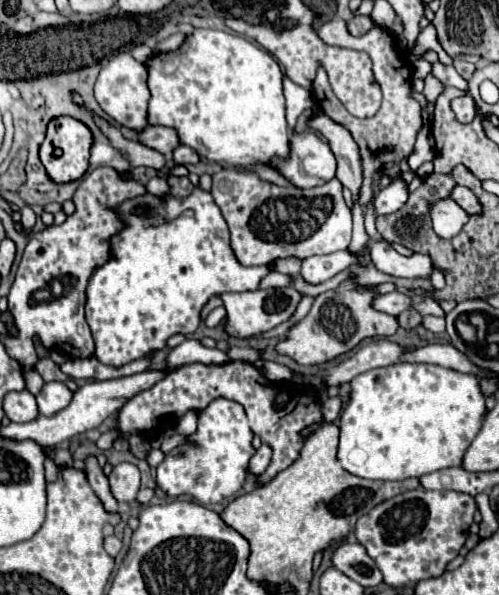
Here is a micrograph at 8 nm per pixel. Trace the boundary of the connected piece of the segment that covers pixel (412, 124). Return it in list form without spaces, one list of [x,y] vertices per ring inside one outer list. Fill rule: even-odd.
[[[341,18],[329,20],[327,24],[323,24],[317,30],[319,38],[329,44],[329,46],[343,46],[343,48],[351,48],[351,50],[361,50],[361,52],[369,52],[369,56],[373,58],[373,72],[377,82],[381,84],[381,92],[383,92],[383,102],[381,108],[375,116],[371,118],[355,118],[351,116],[345,106],[339,102],[339,98],[333,94],[331,84],[327,80],[327,74],[323,68],[317,70],[315,82],[313,82],[313,90],[315,90],[315,98],[319,108],[335,122],[339,122],[341,126],[345,126],[347,130],[351,130],[353,140],[359,146],[359,154],[361,154],[361,166],[363,166],[363,184],[359,188],[359,198],[357,202],[365,208],[371,198],[373,198],[373,176],[381,172],[381,168],[389,162],[403,162],[413,148],[415,136],[421,130],[421,106],[417,100],[411,98],[411,74],[409,74],[409,62],[407,62],[407,54],[401,52],[401,48],[397,46],[395,36],[381,26],[373,26],[365,36],[351,36],[347,32],[347,26]]]

